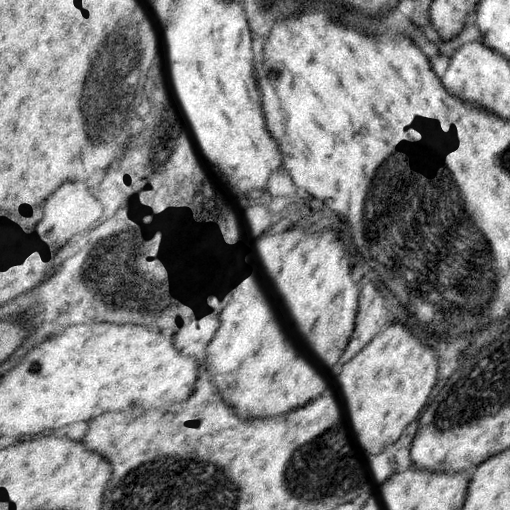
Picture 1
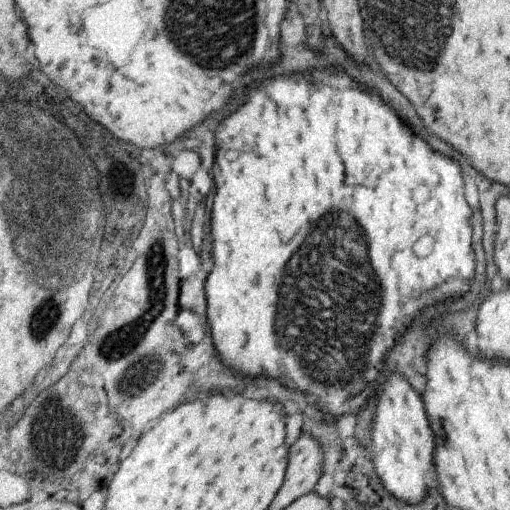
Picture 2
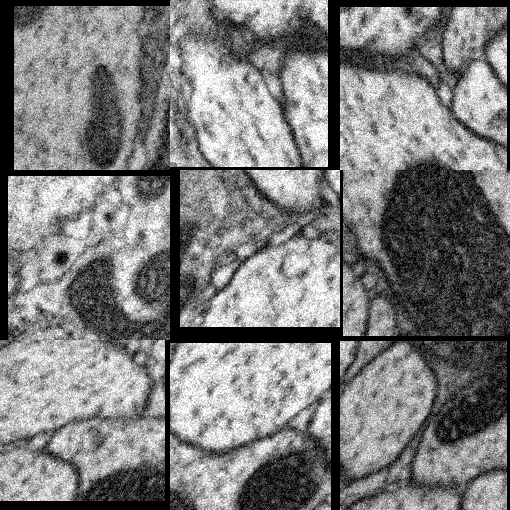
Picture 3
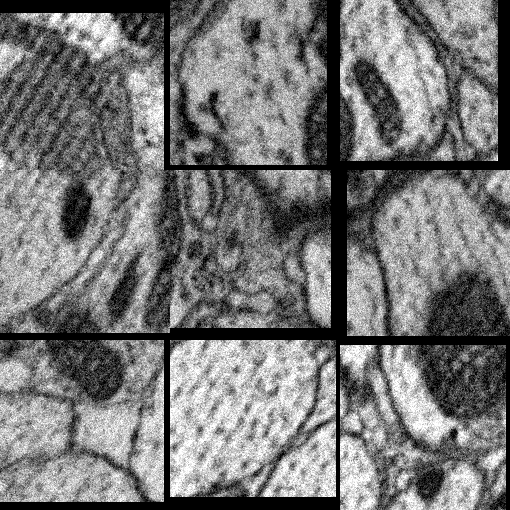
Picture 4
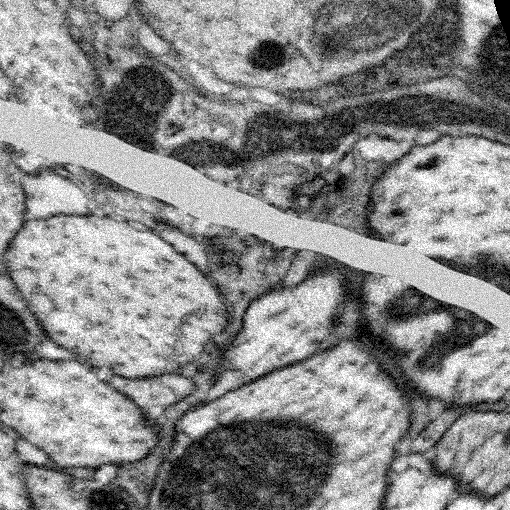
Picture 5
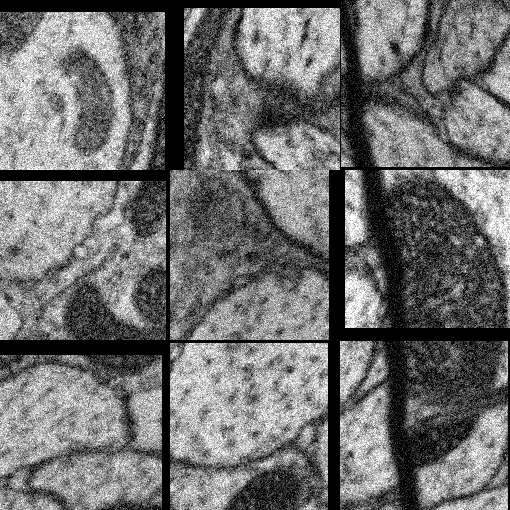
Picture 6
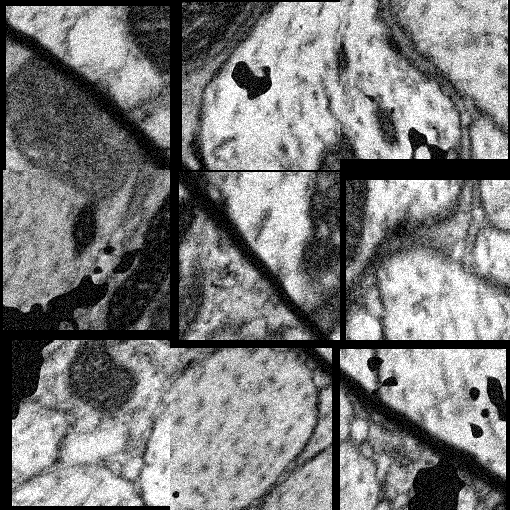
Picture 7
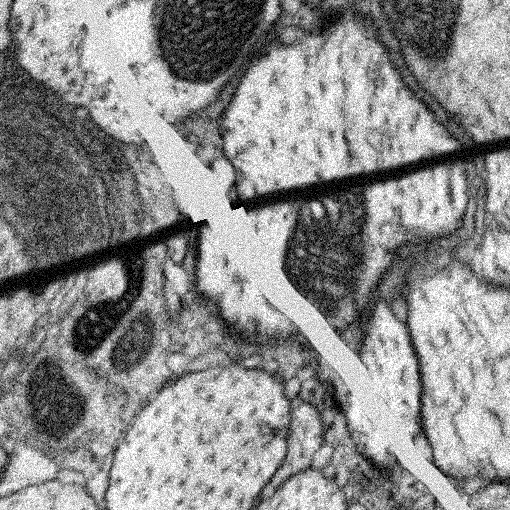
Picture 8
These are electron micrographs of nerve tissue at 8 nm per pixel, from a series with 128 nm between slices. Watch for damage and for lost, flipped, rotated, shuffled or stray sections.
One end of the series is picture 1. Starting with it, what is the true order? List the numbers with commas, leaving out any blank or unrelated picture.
1, 3, 6, 5, 4, 7, 8, 2

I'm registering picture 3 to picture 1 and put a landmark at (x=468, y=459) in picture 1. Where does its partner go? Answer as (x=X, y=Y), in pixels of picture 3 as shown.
(x=480, y=453)

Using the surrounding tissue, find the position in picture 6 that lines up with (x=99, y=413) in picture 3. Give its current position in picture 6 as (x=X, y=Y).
(x=105, y=434)

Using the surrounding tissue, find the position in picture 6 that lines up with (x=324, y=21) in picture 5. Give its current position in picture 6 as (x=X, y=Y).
(x=62, y=139)

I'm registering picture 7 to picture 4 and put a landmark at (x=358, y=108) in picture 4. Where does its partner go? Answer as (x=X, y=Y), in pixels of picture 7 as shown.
(x=362, y=113)

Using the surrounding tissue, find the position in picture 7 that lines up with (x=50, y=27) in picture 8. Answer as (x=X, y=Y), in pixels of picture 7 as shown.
(x=49, y=21)

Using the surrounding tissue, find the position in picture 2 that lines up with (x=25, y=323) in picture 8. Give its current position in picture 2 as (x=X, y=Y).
(x=44, y=339)

